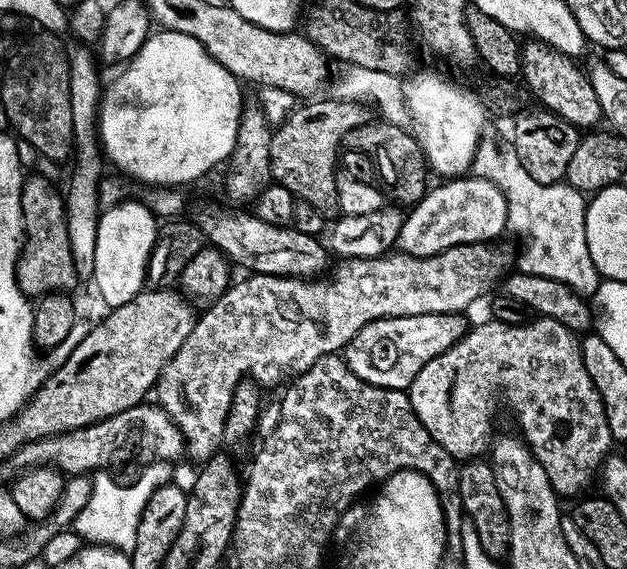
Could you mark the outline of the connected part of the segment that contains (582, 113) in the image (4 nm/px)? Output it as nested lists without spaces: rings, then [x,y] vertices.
[[[529,40],[521,48],[520,77],[525,78],[529,90],[538,98],[544,109],[552,110],[563,120],[578,128],[593,128],[596,122],[602,121],[599,100],[595,100],[595,88],[591,88],[586,71],[577,67],[578,63],[544,46],[539,41]]]

